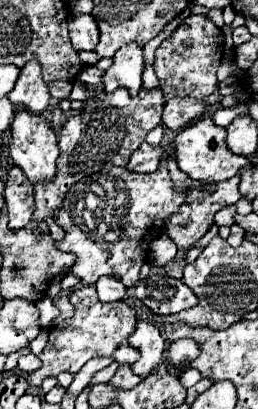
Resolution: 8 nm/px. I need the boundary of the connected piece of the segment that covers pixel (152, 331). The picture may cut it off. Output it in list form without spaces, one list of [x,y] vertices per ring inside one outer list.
[[[137,319],[135,333],[129,337],[129,343],[141,351],[141,359],[131,365],[133,373],[139,377],[147,377],[163,359],[165,339],[161,331],[143,319]]]

